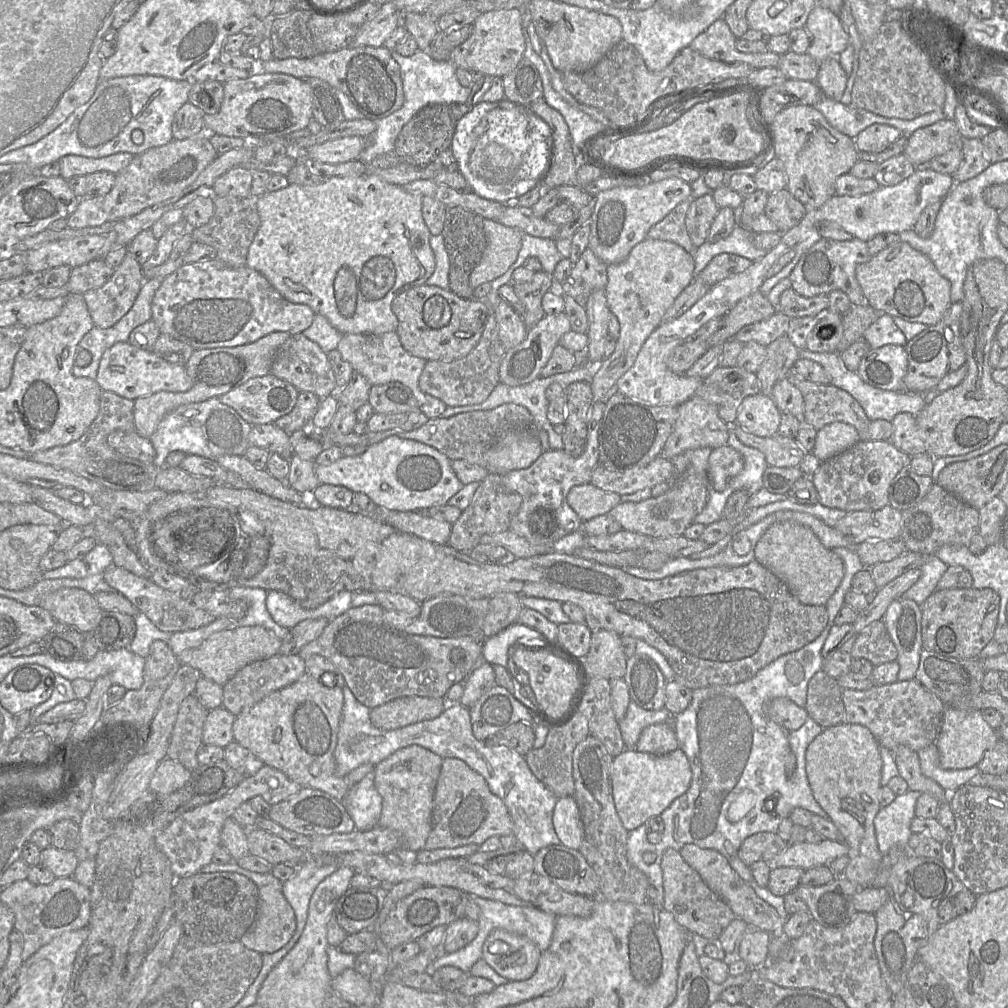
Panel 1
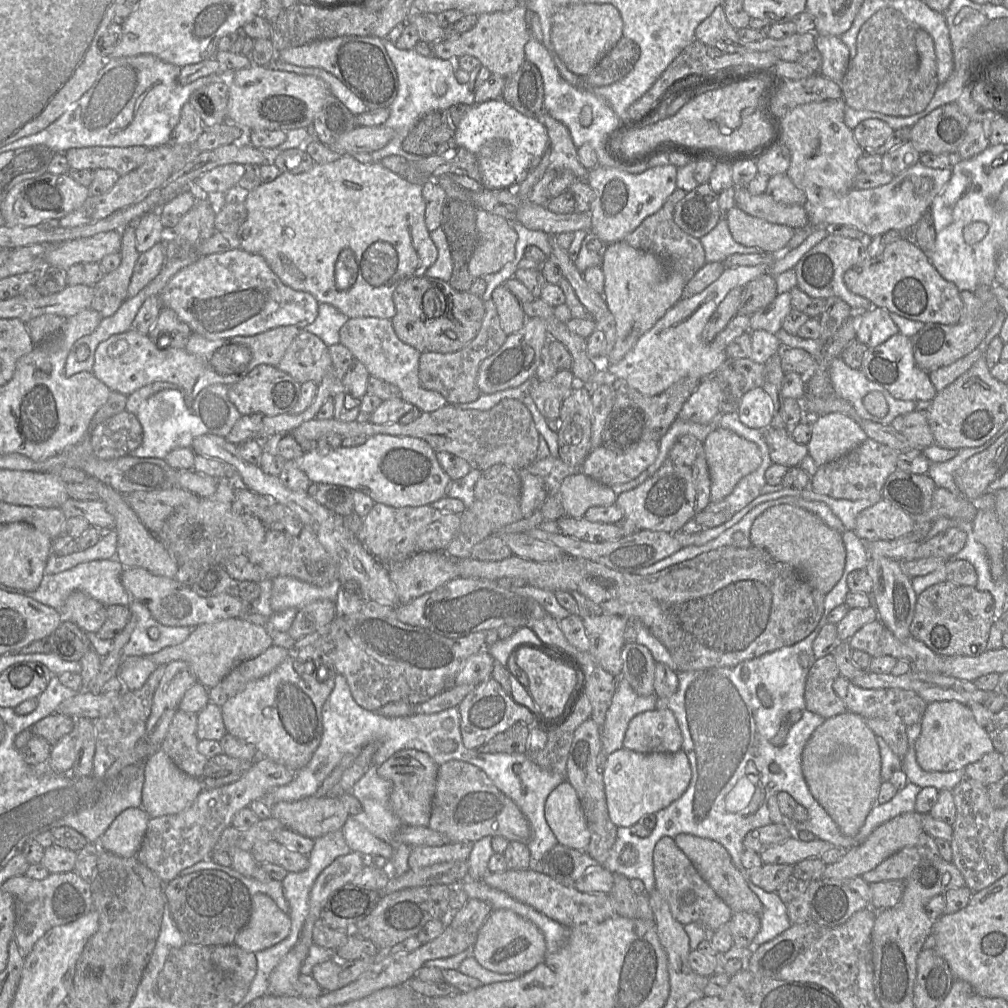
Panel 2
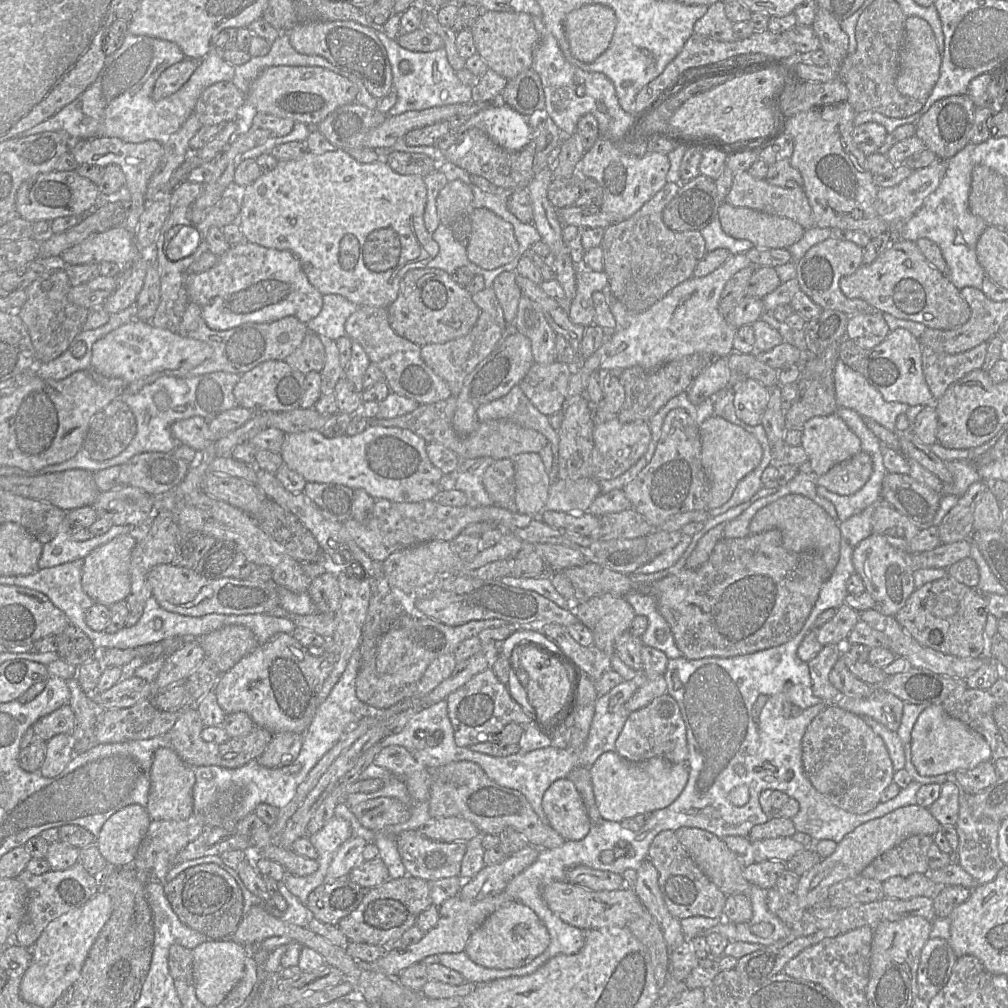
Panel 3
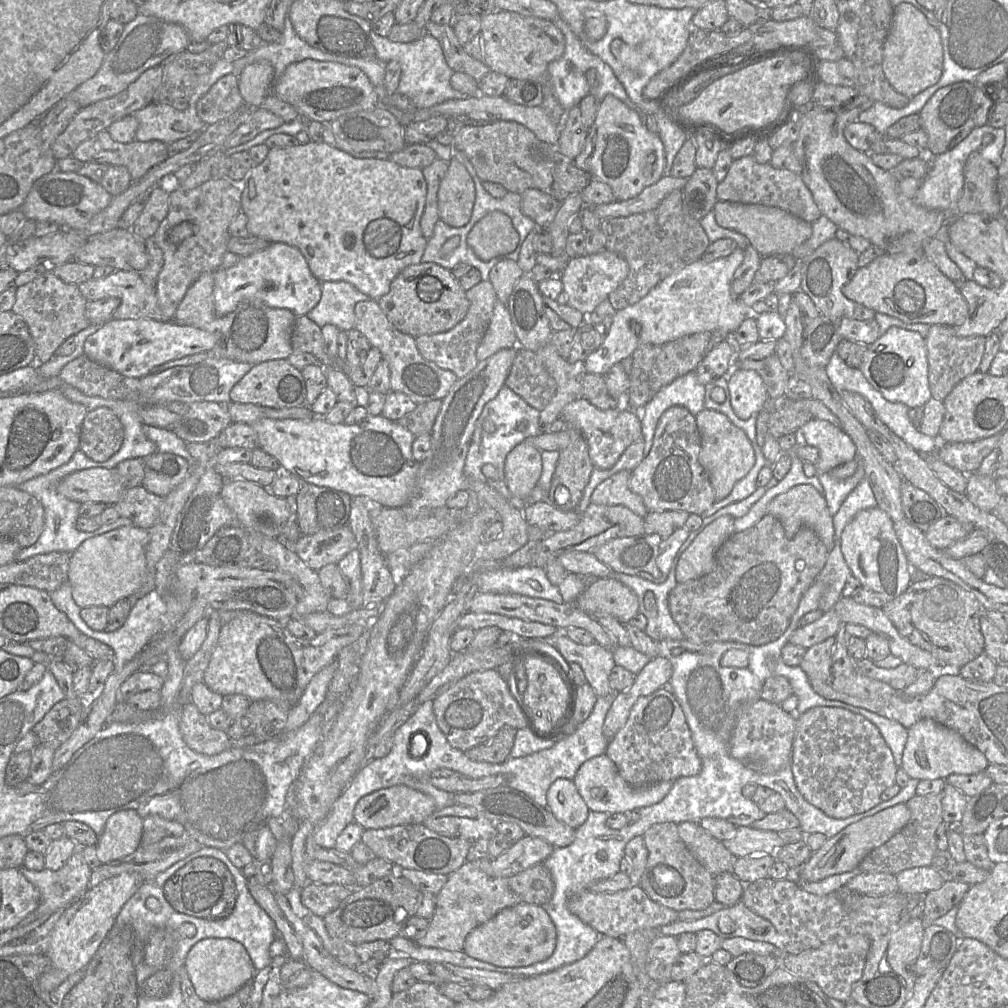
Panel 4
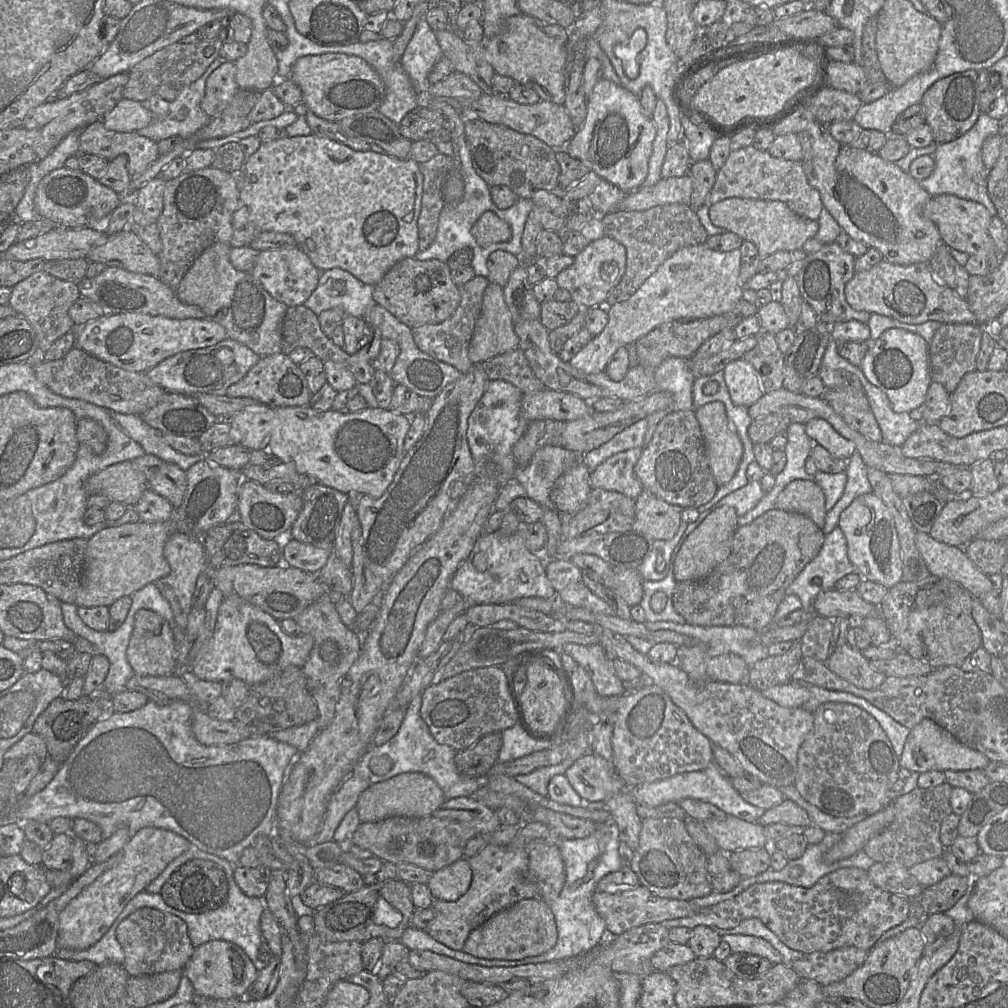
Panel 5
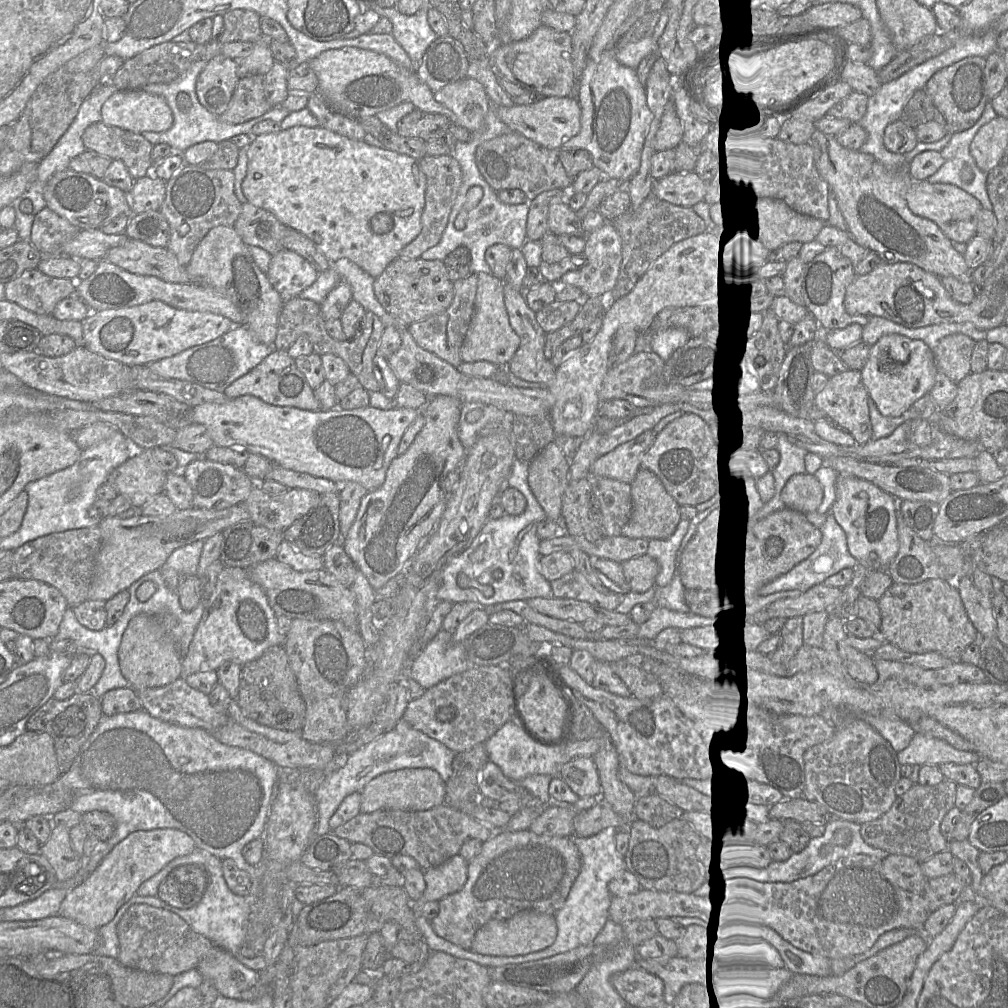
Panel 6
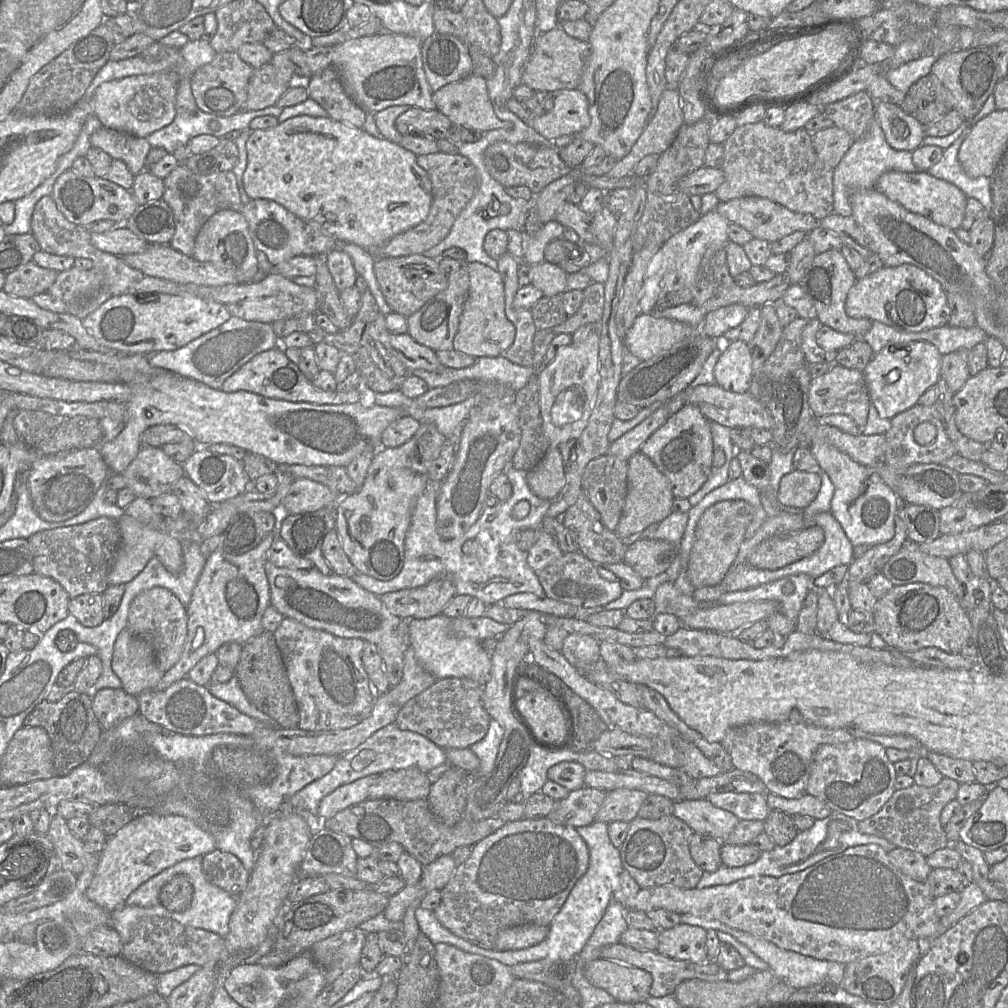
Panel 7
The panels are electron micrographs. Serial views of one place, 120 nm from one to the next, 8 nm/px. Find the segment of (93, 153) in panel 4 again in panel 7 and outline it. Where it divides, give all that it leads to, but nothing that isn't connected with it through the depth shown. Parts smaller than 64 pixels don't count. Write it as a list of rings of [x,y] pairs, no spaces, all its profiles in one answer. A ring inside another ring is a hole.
[[[105,127],[90,136],[90,144],[106,152],[112,159],[123,161],[134,176],[145,170],[145,160],[152,148],[146,138]]]

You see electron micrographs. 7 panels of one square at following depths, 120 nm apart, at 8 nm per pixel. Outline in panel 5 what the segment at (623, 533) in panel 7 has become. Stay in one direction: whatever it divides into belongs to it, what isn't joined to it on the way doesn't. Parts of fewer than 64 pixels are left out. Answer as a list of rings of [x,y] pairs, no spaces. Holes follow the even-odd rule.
[[[643,490],[635,500],[632,531],[653,540],[670,540],[679,529],[681,511],[679,506],[669,504],[649,491]]]

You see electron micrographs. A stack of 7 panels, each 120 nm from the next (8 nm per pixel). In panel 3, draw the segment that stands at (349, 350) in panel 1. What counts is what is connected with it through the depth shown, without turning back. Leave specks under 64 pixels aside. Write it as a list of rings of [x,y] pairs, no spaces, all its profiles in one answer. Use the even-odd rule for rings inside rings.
[[[359,306],[346,320],[345,333],[362,346],[370,362],[383,372],[391,392],[415,400],[419,405],[435,403],[452,396],[444,380],[423,361],[421,347],[399,336],[391,328],[386,308]]]

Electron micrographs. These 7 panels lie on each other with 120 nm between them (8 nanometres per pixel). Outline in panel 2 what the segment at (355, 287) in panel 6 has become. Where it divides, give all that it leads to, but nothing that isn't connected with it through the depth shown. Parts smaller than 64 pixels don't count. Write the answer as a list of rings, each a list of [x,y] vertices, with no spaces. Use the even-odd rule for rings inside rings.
[[[319,303],[316,319],[303,330],[318,336],[328,347],[340,342],[340,328],[349,319],[328,303]]]

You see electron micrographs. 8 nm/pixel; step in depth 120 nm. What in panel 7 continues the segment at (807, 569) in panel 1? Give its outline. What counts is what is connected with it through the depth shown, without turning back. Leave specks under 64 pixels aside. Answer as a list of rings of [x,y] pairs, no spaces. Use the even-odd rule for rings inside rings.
[[[794,469],[781,478],[777,500],[783,506],[804,510],[815,500],[820,487],[820,473]]]

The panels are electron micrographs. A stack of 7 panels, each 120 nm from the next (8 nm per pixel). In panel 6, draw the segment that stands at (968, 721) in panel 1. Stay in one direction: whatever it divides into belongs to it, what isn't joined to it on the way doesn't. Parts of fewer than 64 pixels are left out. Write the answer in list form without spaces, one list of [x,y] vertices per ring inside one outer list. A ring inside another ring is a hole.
[[[915,733],[910,744],[897,752],[900,764],[935,765],[943,763],[976,764],[981,757],[976,752],[956,749],[946,741]]]

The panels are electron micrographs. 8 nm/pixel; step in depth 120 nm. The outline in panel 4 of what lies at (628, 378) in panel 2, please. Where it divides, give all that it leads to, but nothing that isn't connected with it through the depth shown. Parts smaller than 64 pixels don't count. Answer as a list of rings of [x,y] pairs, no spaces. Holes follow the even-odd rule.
[[[742,248],[712,262],[699,259],[664,278],[637,303],[615,313],[612,325],[600,347],[583,361],[586,372],[604,375],[613,365],[622,362],[645,344],[659,345],[686,335],[718,331],[732,335],[751,314],[732,295],[734,273],[744,259]]]

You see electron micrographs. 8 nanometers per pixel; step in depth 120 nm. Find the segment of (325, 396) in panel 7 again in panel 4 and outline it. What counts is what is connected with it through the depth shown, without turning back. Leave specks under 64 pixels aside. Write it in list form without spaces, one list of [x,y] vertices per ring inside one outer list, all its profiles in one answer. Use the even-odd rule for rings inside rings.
[[[288,359],[268,360],[254,365],[231,389],[233,402],[251,403],[271,408],[294,408],[306,405],[306,384],[302,372]]]

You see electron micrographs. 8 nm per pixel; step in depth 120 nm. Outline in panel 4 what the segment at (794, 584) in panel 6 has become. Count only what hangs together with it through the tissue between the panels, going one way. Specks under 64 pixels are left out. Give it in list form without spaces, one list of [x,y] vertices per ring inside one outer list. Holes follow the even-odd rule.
[[[836,542],[828,552],[826,563],[815,580],[824,584],[818,609],[825,613],[833,608],[842,597],[842,589],[851,575],[852,572],[845,562],[840,543]]]

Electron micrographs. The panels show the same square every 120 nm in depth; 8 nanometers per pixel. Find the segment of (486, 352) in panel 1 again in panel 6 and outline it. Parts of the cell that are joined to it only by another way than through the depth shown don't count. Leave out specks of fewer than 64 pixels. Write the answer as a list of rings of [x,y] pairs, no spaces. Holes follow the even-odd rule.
[[[473,273],[454,281],[454,298],[445,311],[408,326],[409,332],[421,348],[434,353],[454,367],[458,367],[463,362],[460,349],[474,315],[477,283],[477,274]]]

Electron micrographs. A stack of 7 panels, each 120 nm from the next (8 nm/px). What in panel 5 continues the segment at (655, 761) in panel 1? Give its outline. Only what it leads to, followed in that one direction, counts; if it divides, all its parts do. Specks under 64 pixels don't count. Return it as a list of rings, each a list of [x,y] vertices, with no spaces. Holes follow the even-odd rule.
[[[589,751],[587,754],[576,760],[564,774],[574,790],[585,802],[605,801],[618,794],[622,789],[627,788],[617,777],[612,762]]]

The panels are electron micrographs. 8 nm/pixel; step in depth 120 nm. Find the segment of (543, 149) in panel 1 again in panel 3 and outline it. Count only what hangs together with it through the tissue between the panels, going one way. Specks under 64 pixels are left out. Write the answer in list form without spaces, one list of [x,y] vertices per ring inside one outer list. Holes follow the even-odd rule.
[[[500,100],[468,118],[461,127],[461,133],[473,127],[481,129],[496,144],[509,151],[523,149],[533,138],[533,128],[527,117]]]

